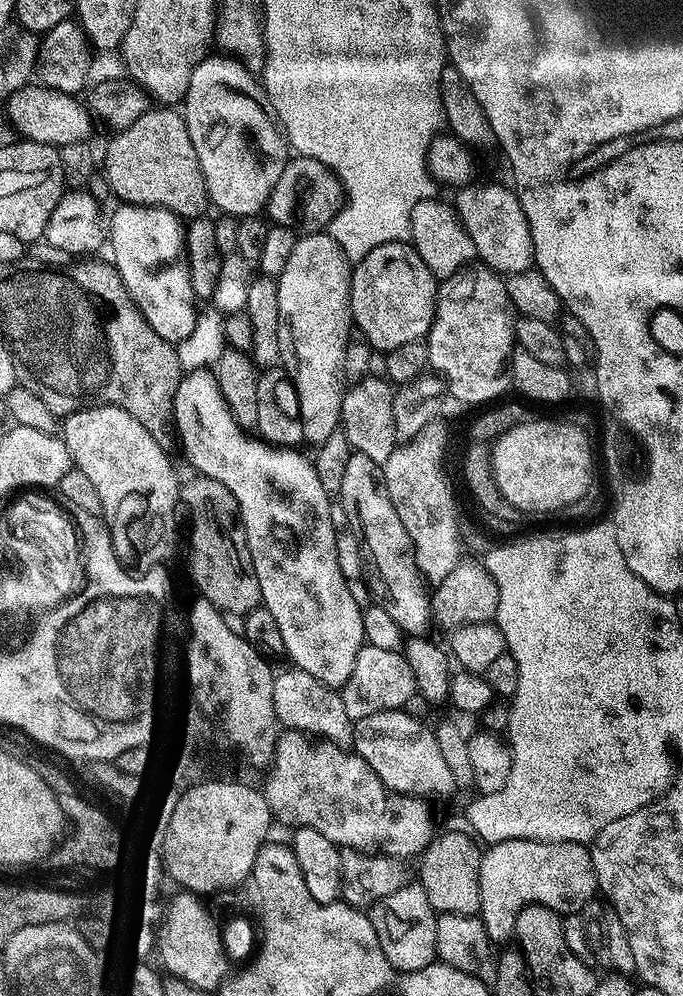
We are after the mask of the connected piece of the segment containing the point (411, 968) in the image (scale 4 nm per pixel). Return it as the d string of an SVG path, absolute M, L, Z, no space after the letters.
M419 882L402 885L394 894L382 898L370 909L372 925L378 934L382 954L392 964L397 973L411 974L422 970L437 959L436 918L438 913L430 906L426 890Z

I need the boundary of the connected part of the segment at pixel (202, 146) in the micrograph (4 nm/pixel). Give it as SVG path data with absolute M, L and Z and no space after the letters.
M227 54L209 55L190 74L190 86L182 101L182 115L186 130L190 130L190 142L194 142L194 154L198 154L202 166L211 207L237 218L260 216L267 209L270 190L274 190L290 159L290 145L268 103L263 83L239 60L233 60Z

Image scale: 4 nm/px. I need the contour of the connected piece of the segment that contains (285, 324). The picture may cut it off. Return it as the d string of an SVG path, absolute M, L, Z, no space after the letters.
M327 232L305 233L294 246L293 253L286 261L286 270L276 280L278 286L278 346L280 364L296 387L296 408L302 422L305 441L318 446L330 438L340 428L340 411L346 391L344 379L344 359L346 346L353 339L352 307L350 306L350 286L352 268L345 252Z

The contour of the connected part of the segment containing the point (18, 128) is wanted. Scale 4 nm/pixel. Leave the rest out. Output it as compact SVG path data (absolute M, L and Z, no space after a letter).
M29 82L25 88L19 88L13 96L8 97L6 101L6 117L10 128L17 137L33 140L39 144L51 144L59 149L62 149L68 143L78 143L87 141L92 132L93 119L90 117L90 112L83 103L79 104L79 99L76 96L68 96L65 92L59 92L53 88L45 88L39 82Z

